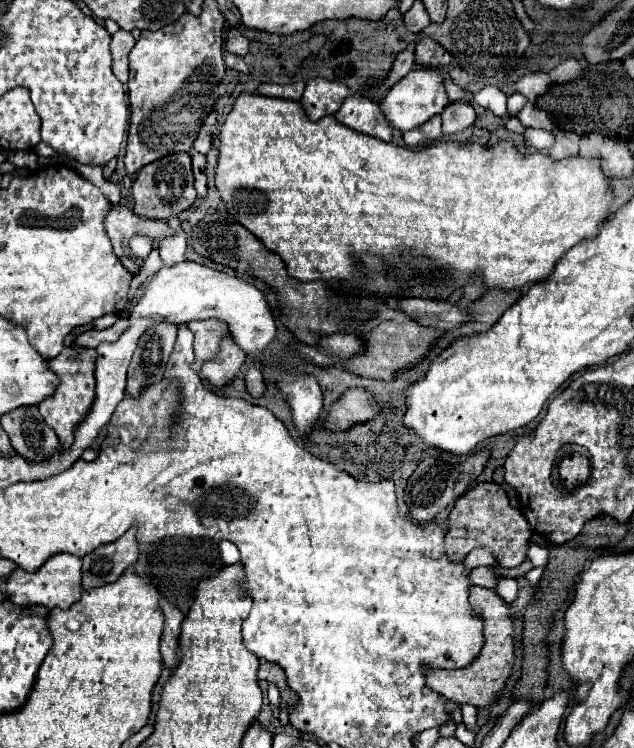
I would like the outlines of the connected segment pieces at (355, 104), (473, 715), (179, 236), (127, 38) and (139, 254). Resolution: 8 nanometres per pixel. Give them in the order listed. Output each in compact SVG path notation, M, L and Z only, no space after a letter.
M347 96L347 100L343 102L343 106L335 112L335 118L361 132L361 134L369 134L373 138L391 142L393 134L391 134L391 126L383 120L383 114L377 106L377 102L363 98L363 96Z
M463 704L461 706L461 712L463 712L463 724L473 730L475 724L477 724L477 708L471 706L471 704Z
M179 218L165 220L173 228L173 236L167 236L159 242L159 252L163 266L175 266L185 260L185 248L187 248L187 234L181 228Z
M119 30L117 34L113 34L111 40L111 56L113 56L113 74L127 84L127 74L129 74L129 52L135 46L135 40L131 36L131 32Z
M135 234L131 238L131 258L135 262L145 262L145 258L149 256L149 252L153 250L153 242L151 238L143 236L143 234Z

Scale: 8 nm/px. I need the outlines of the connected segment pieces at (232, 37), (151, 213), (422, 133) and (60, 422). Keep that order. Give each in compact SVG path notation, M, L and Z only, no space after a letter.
M231 28L229 34L227 34L227 40L225 40L225 46L231 54L237 54L237 56L245 56L247 50L249 50L249 40L237 30L237 28Z
M171 154L161 160L155 160L143 166L135 182L131 186L131 200L133 210L145 218L159 218L165 220L169 216L177 216L179 212L193 206L197 192L193 188L193 170L191 170L191 156L189 154Z
M433 116L425 124L421 124L421 126L403 134L403 140L405 140L407 146L433 144L439 138L441 138L441 116Z
M65 346L63 352L51 360L47 360L49 368L59 376L57 390L47 398L39 402L39 412L45 418L45 422L55 430L59 436L59 442L63 446L71 446L73 440L73 428L83 420L85 412L91 408L91 400L95 396L95 350L83 348L83 346Z

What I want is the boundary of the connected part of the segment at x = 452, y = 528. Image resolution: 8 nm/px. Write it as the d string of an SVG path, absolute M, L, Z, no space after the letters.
M479 482L475 488L467 490L449 512L449 530L445 534L447 556L453 562L463 562L463 558L475 548L487 548L493 552L503 568L519 566L525 560L527 540L531 538L531 526L527 524L521 510L511 508L507 494L501 486L493 482Z

